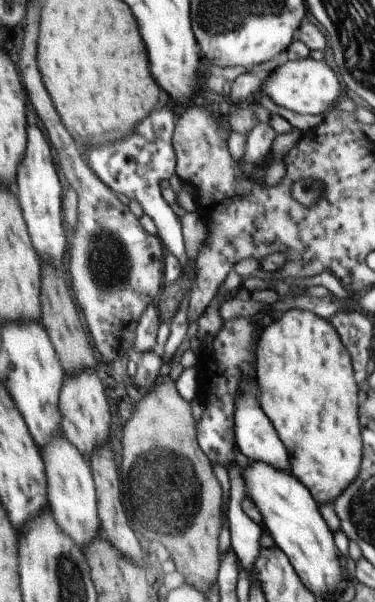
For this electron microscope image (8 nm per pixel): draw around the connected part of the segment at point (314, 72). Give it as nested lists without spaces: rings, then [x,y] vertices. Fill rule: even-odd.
[[[303,58],[303,60],[295,60],[295,62],[285,62],[283,66],[273,68],[273,72],[265,78],[261,92],[265,96],[269,96],[279,108],[297,112],[297,114],[305,114],[305,116],[317,116],[323,110],[327,110],[329,106],[333,106],[333,102],[339,96],[339,82],[337,76],[331,72],[331,68],[325,64],[325,60],[311,60],[311,58]]]

